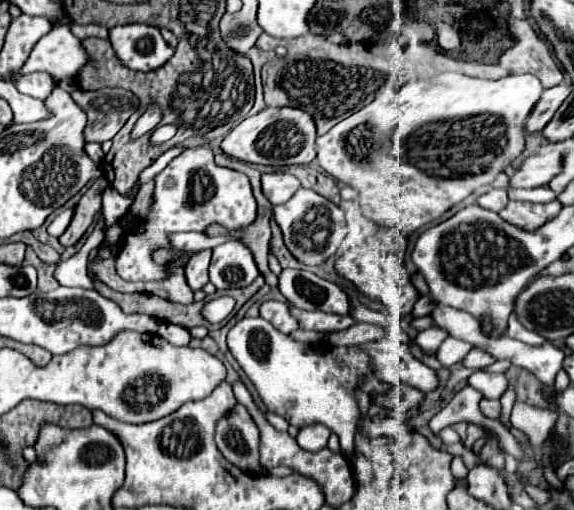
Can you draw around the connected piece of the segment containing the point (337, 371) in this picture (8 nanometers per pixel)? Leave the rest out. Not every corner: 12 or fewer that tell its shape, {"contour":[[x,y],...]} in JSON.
{"contour":[[261,316],[227,334],[267,410],[353,454],[371,358],[309,350]]}

